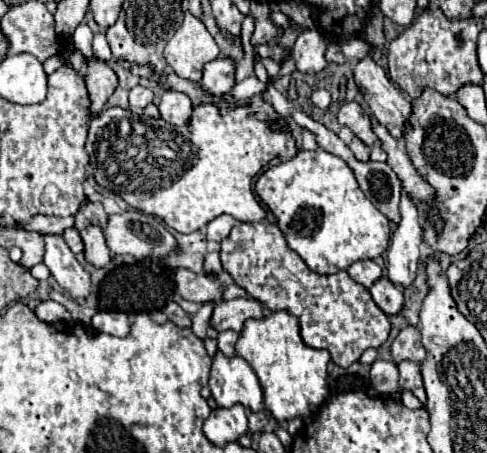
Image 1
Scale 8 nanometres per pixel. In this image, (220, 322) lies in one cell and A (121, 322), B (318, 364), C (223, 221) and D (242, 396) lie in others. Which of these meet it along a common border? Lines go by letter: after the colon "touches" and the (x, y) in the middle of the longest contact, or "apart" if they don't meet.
A: apart
B: touches (251, 318)
C: apart
D: apart

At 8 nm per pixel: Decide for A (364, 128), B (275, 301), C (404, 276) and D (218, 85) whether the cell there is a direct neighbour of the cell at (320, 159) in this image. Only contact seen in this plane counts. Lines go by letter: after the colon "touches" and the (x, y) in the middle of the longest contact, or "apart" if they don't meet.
A: apart
B: touches (301, 257)
C: touches (388, 243)
D: apart

